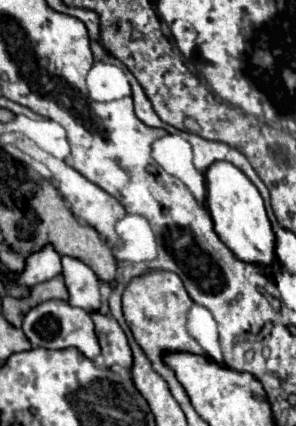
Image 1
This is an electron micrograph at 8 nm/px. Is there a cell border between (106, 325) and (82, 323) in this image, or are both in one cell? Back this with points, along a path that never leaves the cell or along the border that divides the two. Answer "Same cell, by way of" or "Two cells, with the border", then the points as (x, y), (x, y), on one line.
Two cells, with the border (90, 313), (90, 316), (92, 317), (95, 326), (95, 333), (101, 348), (101, 354)

